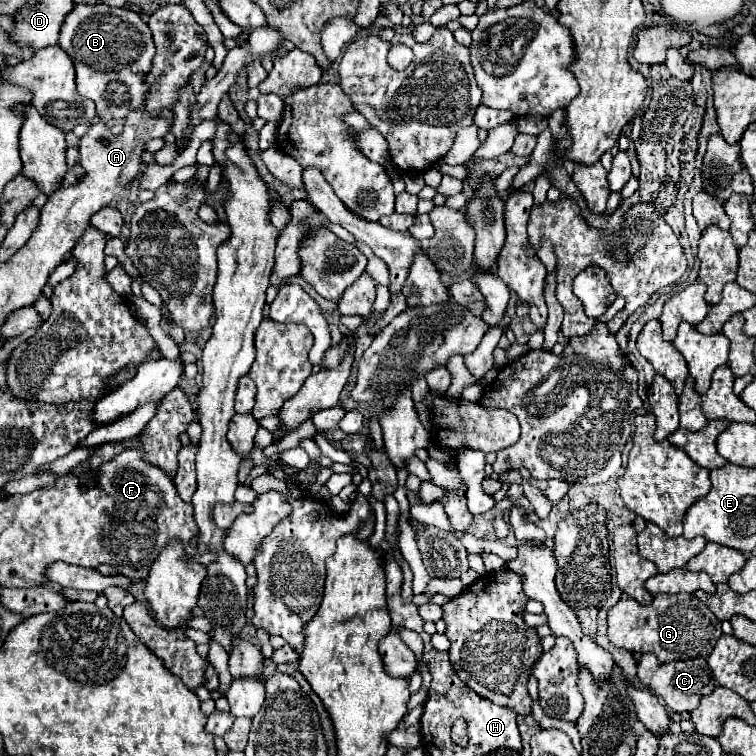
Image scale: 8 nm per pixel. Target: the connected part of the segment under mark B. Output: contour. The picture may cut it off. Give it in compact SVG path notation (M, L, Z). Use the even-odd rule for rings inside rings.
M80 3L60 31L60 47L74 59L78 93L96 103L102 123L124 119L130 111L144 109L148 93L146 75L154 59L154 41L142 17L126 7Z

